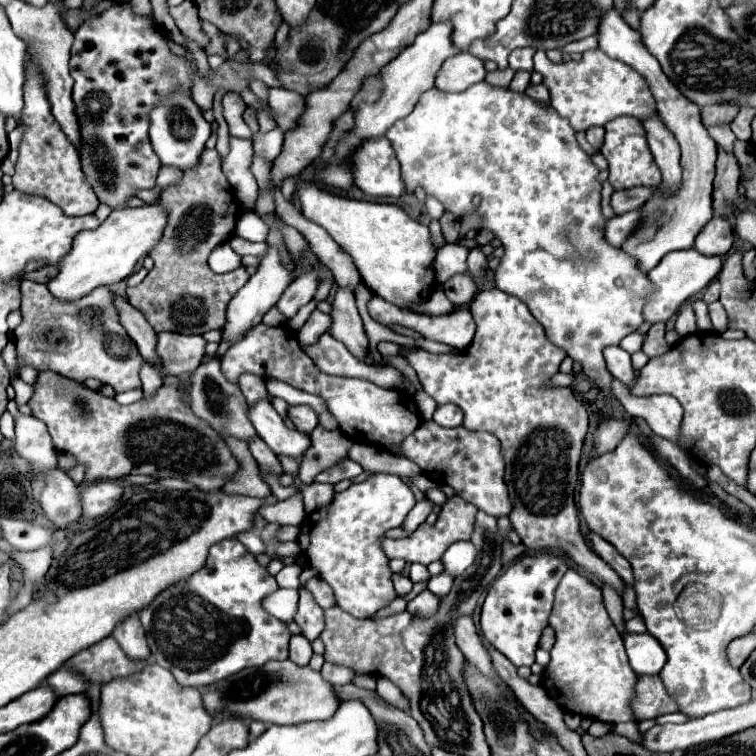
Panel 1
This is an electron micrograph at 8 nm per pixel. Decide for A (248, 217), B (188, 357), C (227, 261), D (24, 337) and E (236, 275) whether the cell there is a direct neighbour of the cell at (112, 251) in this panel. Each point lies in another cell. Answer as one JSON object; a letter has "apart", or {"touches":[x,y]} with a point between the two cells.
{"A":"apart","B":"apart","C":"apart","D":{"touches":[75,300]},"E":{"touches":[162,229]}}

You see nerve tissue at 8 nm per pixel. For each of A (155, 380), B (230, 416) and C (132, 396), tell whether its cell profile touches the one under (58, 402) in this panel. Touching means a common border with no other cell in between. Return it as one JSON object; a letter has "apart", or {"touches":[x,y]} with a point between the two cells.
{"A":{"touches":[155,393]},"B":{"touches":[198,415]},"C":{"touches":[126,404]}}

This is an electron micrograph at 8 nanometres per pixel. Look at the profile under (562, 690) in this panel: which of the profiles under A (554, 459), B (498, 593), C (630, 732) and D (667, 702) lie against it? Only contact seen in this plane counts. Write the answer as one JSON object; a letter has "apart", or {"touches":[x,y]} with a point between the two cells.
{"A":{"touches":[579,570]},"B":{"touches":[554,595]},"C":{"touches":[623,722]},"D":{"touches":[631,698]}}

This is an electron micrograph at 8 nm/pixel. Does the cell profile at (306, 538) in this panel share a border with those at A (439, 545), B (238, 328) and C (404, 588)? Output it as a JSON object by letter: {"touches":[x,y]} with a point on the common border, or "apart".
{"A":{"touches":[382,548]},"B":"apart","C":{"touches":[393,585]}}

